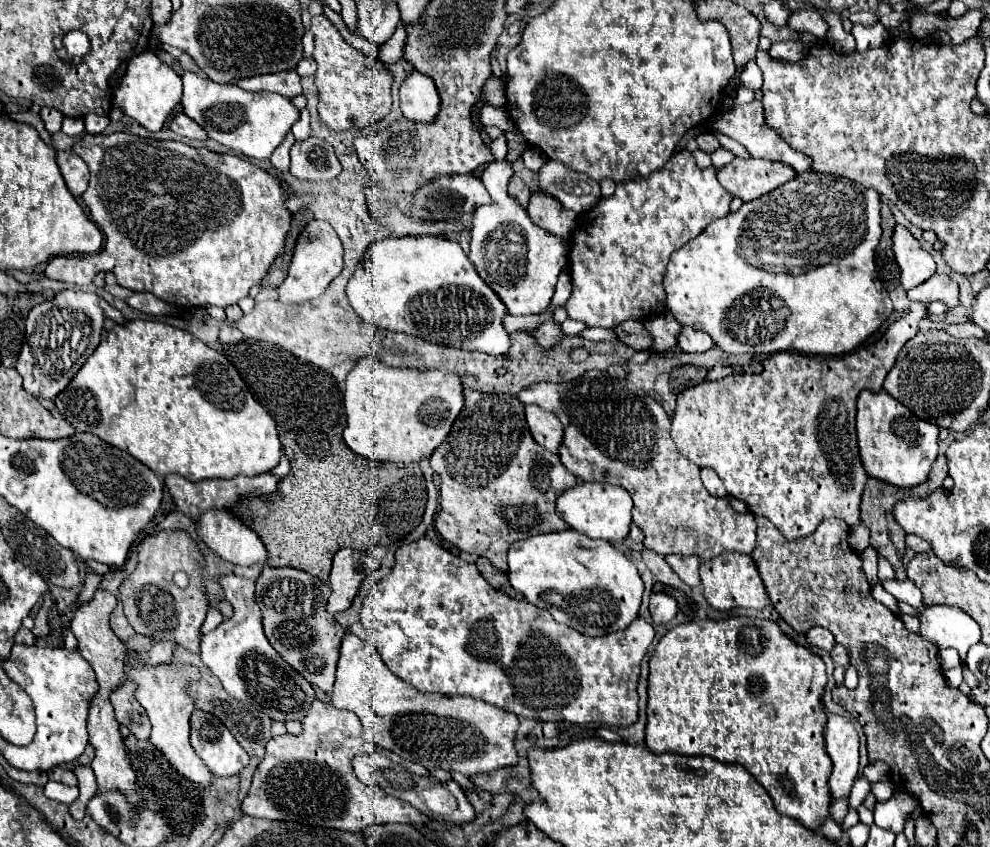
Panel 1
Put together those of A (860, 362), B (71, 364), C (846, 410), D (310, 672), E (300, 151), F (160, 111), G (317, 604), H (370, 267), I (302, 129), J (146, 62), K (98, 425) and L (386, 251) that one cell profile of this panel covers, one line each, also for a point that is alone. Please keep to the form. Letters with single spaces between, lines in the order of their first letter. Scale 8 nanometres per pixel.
A C
B
D G
E
F J
H L
I
K

